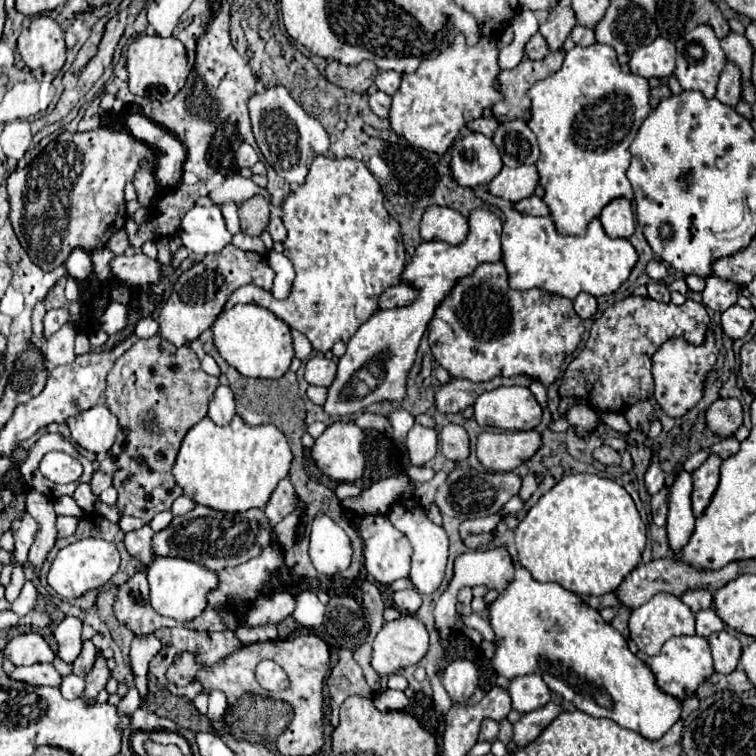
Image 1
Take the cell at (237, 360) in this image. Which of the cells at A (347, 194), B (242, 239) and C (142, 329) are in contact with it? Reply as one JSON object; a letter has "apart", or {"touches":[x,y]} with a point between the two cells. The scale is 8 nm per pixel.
{"A":{"touches":[262,307]},"B":"apart","C":"apart"}

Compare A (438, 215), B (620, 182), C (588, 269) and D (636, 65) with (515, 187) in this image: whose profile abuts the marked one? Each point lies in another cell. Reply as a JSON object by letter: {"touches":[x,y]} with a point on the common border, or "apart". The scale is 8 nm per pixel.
{"A":"apart","B":{"touches":[538,174]},"C":{"touches":[498,196]},"D":"apart"}

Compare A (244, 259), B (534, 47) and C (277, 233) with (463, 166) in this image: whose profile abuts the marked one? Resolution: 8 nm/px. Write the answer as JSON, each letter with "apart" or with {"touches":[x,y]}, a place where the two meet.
{"A":"apart","B":"apart","C":"apart"}

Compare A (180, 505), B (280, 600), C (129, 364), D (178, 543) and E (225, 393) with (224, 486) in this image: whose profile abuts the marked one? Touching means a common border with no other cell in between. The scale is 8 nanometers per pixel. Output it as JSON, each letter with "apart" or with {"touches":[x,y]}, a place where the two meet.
{"A":{"touches":[190,497]},"B":"apart","C":{"touches":[178,455]},"D":{"touches":[228,512]},"E":{"touches":[220,425]}}

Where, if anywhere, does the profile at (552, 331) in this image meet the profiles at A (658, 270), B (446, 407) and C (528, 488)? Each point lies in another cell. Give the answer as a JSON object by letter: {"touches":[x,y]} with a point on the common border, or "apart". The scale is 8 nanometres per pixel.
{"A":"apart","B":{"touches":[493,378]},"C":"apart"}

